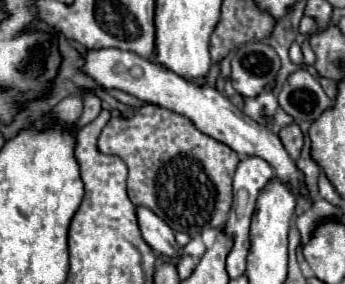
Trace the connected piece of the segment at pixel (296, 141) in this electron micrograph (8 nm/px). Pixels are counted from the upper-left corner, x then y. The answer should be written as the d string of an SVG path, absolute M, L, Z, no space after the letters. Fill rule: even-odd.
M290 123L290 125L282 127L280 133L278 133L278 137L280 137L282 145L286 147L286 151L290 153L290 157L298 159L300 151L302 151L302 145L304 145L304 135L302 135L298 123Z

